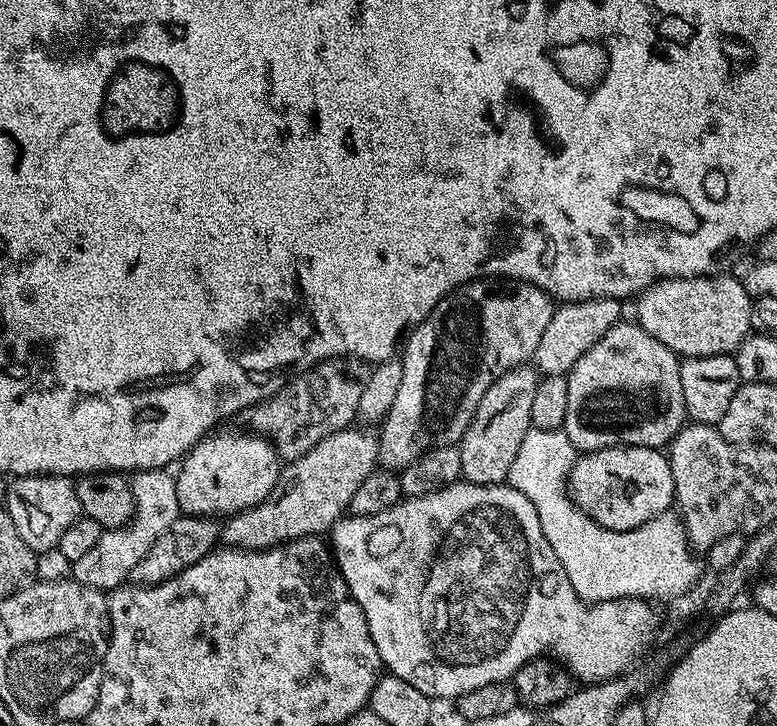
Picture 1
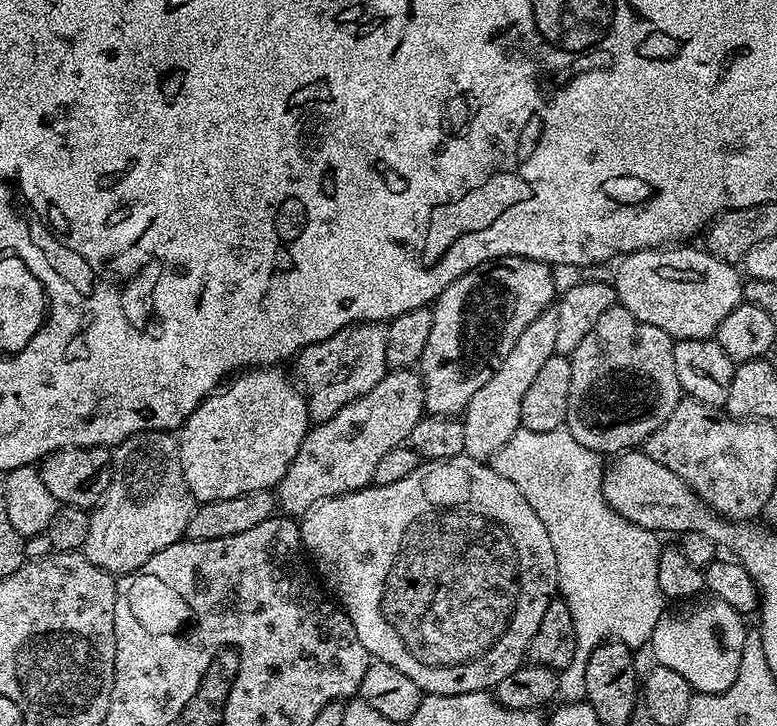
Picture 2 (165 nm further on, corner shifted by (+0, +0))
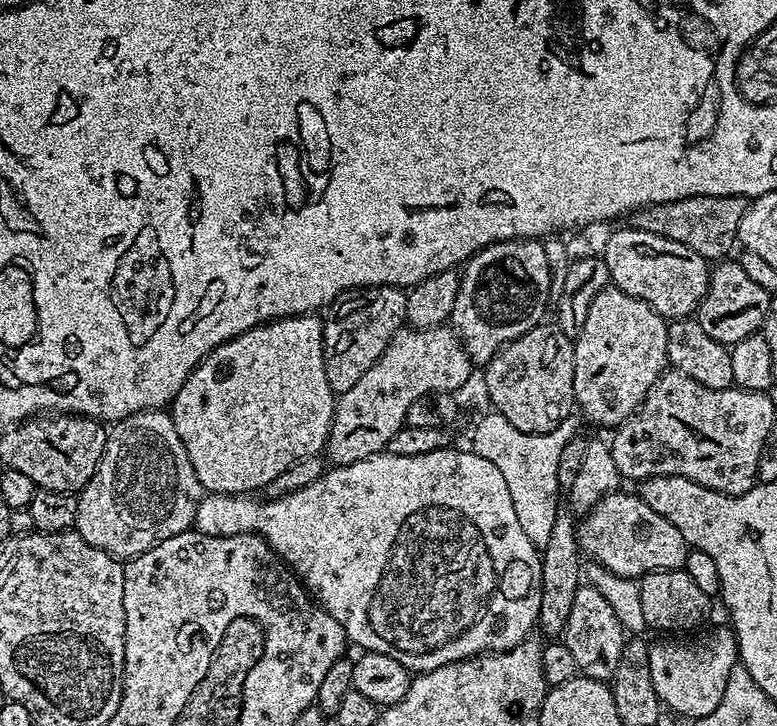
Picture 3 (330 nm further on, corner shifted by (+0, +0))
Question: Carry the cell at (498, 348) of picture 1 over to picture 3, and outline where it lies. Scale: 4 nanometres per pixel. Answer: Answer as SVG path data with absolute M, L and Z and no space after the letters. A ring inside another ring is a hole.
M539 239L503 240L491 244L477 252L471 260L463 265L460 278L458 298L454 302L454 310L450 321L451 327L473 365L486 366L495 358L501 348L505 348L512 340L517 340L531 328L545 319L544 311L549 311L551 294L551 272L546 262L546 248Z

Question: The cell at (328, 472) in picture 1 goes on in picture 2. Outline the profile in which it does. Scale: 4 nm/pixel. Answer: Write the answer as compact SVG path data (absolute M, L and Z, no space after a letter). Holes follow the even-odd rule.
M392 370L388 375L366 394L362 394L354 402L350 402L334 418L321 424L309 427L302 446L298 446L298 454L294 454L294 462L290 462L290 470L276 485L276 503L283 515L302 518L315 504L329 500L335 496L344 496L347 492L356 492L359 488L367 488L372 484L372 475L378 462L389 450L401 447L407 441L414 426L424 411L424 386L416 370Z

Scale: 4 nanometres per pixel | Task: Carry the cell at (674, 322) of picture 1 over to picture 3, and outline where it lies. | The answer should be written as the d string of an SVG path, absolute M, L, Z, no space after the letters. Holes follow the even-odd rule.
M621 226L617 232L610 233L602 259L615 288L646 302L669 321L691 317L708 292L709 261L694 254L682 242L670 242L670 238L646 234L646 230Z

